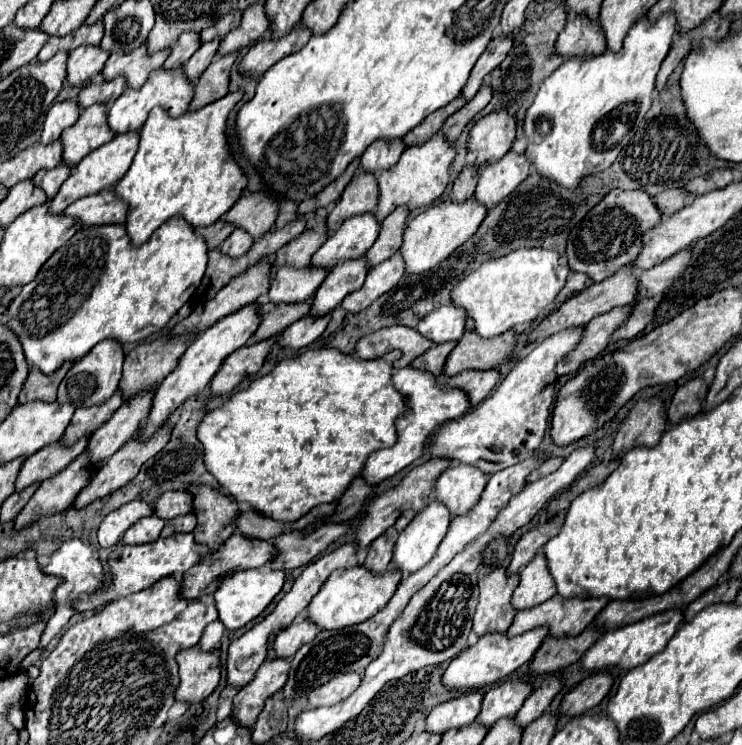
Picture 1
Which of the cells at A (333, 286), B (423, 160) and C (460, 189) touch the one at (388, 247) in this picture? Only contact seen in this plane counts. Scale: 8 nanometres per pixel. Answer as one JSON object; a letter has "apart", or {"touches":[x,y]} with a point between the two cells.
{"A":{"touches":[367,262]},"B":{"touches":[395,210]},"C":"apart"}

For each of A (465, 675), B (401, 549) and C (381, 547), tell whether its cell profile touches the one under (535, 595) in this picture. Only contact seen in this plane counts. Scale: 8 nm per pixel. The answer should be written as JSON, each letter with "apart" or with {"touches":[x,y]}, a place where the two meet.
{"A":"apart","B":"apart","C":"apart"}

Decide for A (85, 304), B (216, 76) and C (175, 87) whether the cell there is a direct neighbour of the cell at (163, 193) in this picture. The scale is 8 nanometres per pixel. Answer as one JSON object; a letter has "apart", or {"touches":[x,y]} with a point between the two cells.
{"A":{"touches":[154,231]},"B":{"touches":[208,103]},"C":{"touches":[166,114]}}

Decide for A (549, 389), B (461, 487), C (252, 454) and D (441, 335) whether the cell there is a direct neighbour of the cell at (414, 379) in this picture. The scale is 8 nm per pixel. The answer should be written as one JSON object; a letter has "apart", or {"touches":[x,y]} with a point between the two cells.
{"A":{"touches":[447,422]},"B":"apart","C":{"touches":[395,422]},"D":"apart"}

